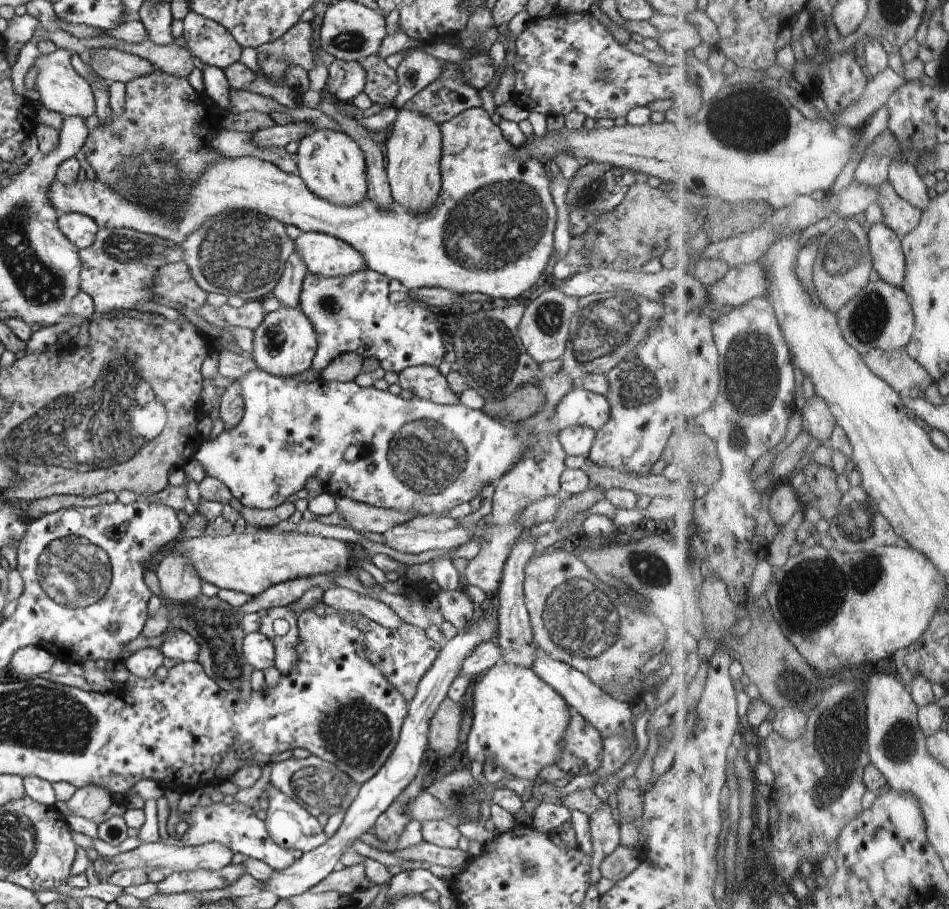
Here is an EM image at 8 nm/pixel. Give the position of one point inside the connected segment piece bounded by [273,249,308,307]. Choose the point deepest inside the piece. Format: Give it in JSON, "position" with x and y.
{"position":[288,289]}

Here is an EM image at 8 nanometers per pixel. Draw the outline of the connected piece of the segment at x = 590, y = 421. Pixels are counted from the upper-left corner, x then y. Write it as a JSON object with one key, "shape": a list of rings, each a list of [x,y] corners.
{"shape":[[[578,386],[567,392],[555,406],[554,428],[579,426],[597,431],[607,420],[610,403],[604,395],[590,392]]]}

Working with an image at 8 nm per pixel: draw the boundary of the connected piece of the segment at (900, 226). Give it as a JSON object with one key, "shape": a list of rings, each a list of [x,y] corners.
{"shape":[[[888,180],[881,187],[878,204],[884,212],[884,222],[902,236],[909,235],[923,221],[925,210],[904,198]]]}

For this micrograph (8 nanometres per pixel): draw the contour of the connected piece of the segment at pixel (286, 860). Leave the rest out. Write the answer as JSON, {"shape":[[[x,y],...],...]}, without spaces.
{"shape":[[[222,800],[202,806],[199,803],[190,811],[184,811],[182,818],[188,816],[184,833],[179,837],[180,842],[188,846],[203,845],[211,842],[219,842],[229,846],[236,853],[241,852],[252,859],[258,859],[270,865],[274,870],[282,871],[296,862],[302,855],[297,848],[285,849],[276,844],[268,834],[265,821],[258,819],[256,813],[249,805],[240,801],[226,804]]]}

